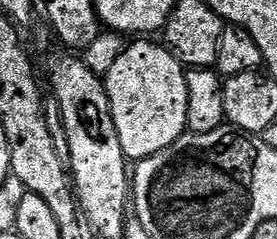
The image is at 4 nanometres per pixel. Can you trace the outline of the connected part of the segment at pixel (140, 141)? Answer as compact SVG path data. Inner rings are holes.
M140 38L137 44L129 43L124 52L110 66L103 77L104 88L108 92L110 110L114 118L114 126L118 130L118 142L122 142L122 150L129 161L139 162L147 156L158 154L158 150L166 150L177 138L184 135L186 122L186 94L188 93L188 72L179 58L169 52L163 43L151 44L151 39Z

